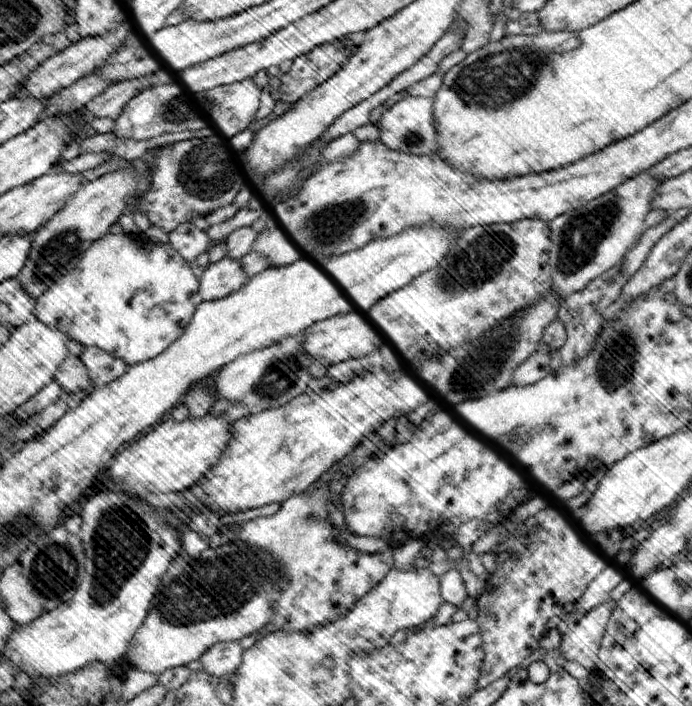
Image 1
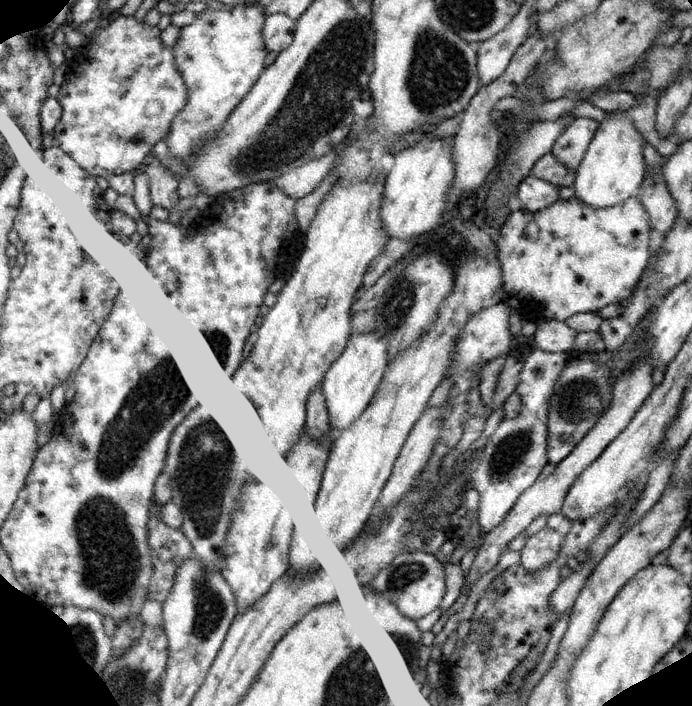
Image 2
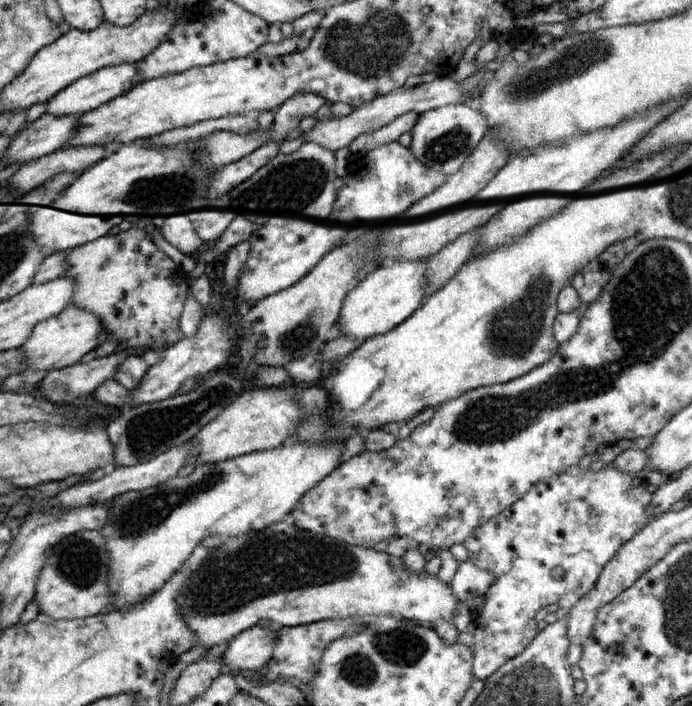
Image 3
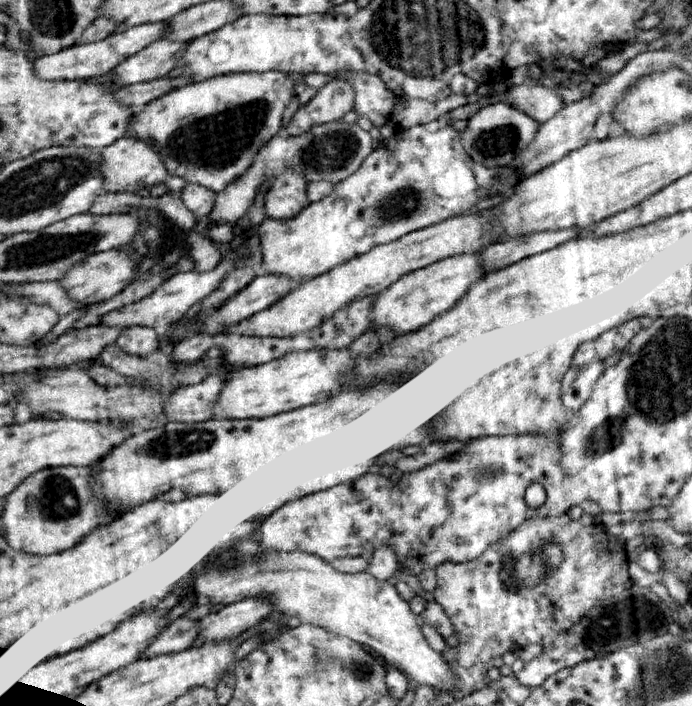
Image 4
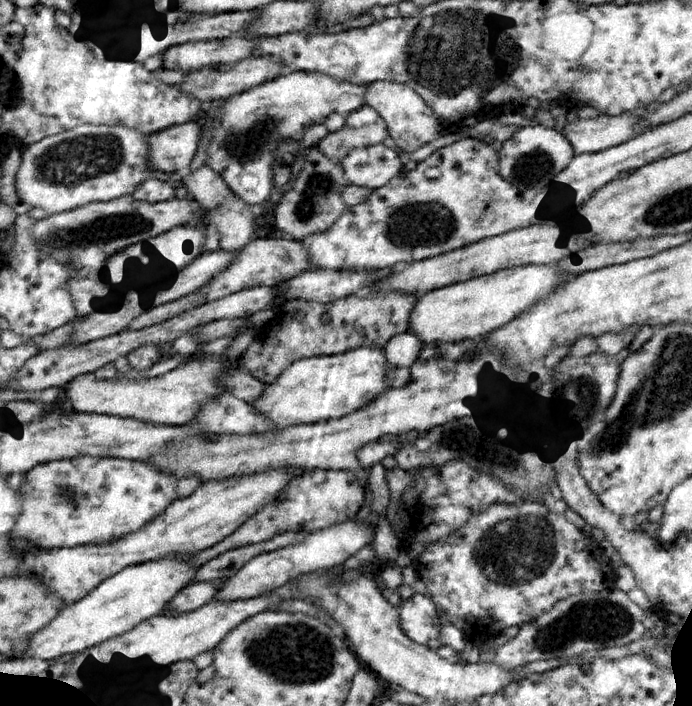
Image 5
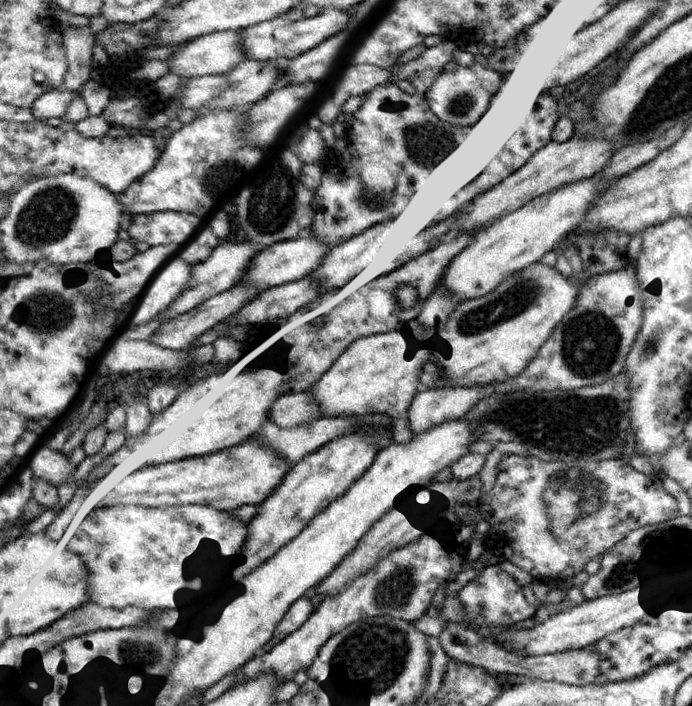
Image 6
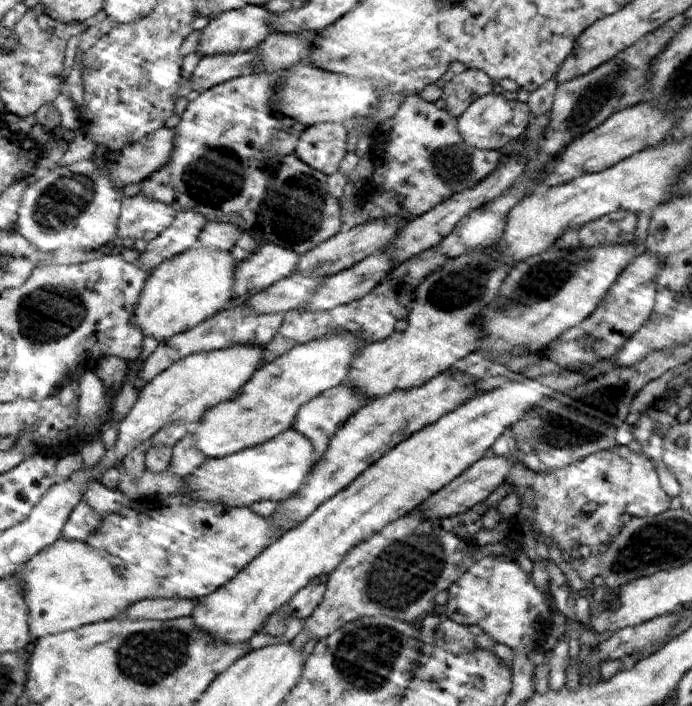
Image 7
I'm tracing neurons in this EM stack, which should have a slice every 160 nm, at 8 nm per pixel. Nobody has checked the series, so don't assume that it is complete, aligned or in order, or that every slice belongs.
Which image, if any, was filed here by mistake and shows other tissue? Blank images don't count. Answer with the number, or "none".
none

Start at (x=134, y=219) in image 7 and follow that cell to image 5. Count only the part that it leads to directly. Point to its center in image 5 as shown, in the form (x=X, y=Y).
(x=206, y=188)

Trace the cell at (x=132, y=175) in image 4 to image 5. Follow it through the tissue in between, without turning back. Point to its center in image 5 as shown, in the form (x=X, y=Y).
(x=173, y=150)

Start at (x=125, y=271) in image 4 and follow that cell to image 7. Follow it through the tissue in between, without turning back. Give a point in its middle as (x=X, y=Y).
(x=184, y=292)

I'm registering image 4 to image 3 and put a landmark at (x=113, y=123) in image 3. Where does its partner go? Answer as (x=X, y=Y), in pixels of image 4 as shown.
(x=159, y=68)

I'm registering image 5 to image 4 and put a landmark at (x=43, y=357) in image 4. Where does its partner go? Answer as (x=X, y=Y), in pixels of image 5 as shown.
(x=51, y=348)

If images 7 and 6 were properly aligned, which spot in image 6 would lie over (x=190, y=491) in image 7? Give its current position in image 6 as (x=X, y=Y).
(x=186, y=488)

